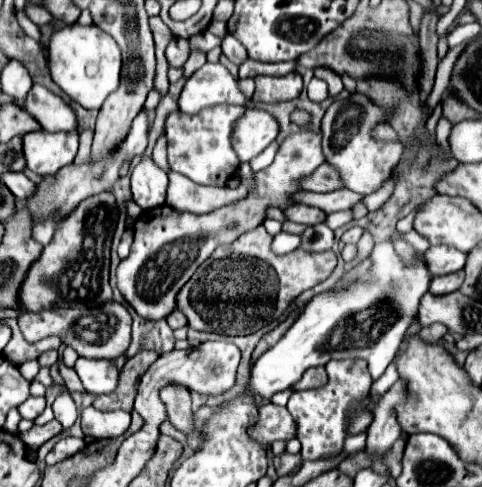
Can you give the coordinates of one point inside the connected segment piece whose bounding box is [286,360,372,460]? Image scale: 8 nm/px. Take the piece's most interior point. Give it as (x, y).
(320, 414)

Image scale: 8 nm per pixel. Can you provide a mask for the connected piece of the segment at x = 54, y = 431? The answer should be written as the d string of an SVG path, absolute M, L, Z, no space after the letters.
M52 420L44 426L34 426L32 430L20 434L20 438L24 440L26 446L42 446L44 442L48 442L50 438L58 436L60 434L60 422L58 420Z

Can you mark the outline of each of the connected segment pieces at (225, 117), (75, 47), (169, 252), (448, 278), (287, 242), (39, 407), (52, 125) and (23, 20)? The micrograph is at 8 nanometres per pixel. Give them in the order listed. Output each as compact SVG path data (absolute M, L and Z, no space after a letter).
M212 106L204 108L196 116L188 116L180 110L170 112L166 118L166 138L168 138L168 164L174 172L188 176L196 184L224 186L238 170L240 160L232 150L232 126L244 114L244 106Z
M94 24L90 26L64 26L56 30L48 44L48 66L52 80L80 106L84 108L102 108L110 92L120 84L120 48L118 44Z
M312 128L290 134L280 144L272 166L254 174L256 186L248 192L246 198L226 204L208 214L184 212L166 204L144 210L134 222L134 242L130 256L122 260L116 270L118 290L122 292L124 300L146 320L166 318L176 308L178 290L218 248L218 244L230 244L240 234L258 228L266 220L268 208L284 210L288 204L294 204L292 196L302 190L300 180L304 176L310 176L324 162L320 140L320 130Z
M452 272L452 274L446 274L446 276L440 276L440 278L432 278L430 282L430 294L450 294L450 292L456 292L460 288L460 284L464 282L464 272Z
M281 231L274 236L272 240L272 250L278 254L288 254L292 250L296 250L296 246L300 244L300 236Z
M30 396L24 404L18 406L22 418L26 420L34 420L38 414L42 414L44 408L46 408L46 398L34 398L34 396Z
M34 84L32 92L28 92L24 100L24 110L32 114L48 132L76 128L76 116L70 106L60 96L52 94L40 84Z
M19 11L16 13L19 25L23 29L24 33L33 38L34 40L38 41L41 45L41 33L40 28L35 25L25 14L23 11Z

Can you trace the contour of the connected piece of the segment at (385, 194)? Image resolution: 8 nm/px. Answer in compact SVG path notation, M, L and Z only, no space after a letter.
M390 176L378 190L374 190L372 194L368 194L362 202L368 206L370 212L374 212L374 210L378 210L392 196L392 190L394 190L394 178Z

